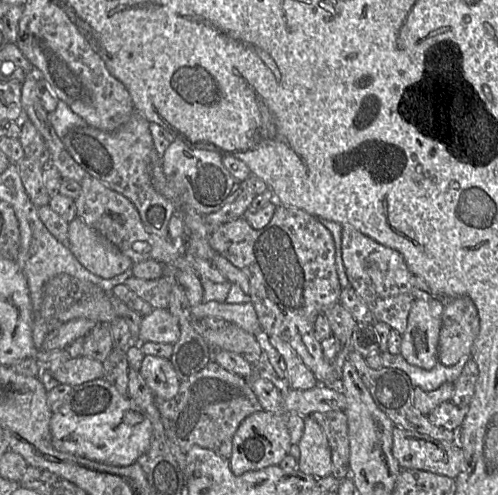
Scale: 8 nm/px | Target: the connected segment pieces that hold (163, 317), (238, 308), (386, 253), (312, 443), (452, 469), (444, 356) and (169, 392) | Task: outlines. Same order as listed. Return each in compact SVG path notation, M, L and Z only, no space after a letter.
M156 308L142 316L137 342L153 341L174 344L180 336L178 320L167 308Z
M211 301L201 303L191 308L191 315L195 321L200 321L206 317L221 318L227 323L239 326L254 336L261 330L252 302L229 304Z
M342 226L341 253L349 283L372 312L375 321L384 322L403 335L415 298L411 289L412 273L402 255L351 226Z
M305 417L304 433L298 444L298 470L317 479L332 475L331 450L327 437L312 417Z
M395 427L392 453L401 469L416 469L455 479L466 467L463 449L458 443L441 442Z
M469 297L448 301L442 314L438 361L444 366L453 366L461 357L471 356L479 329L477 308Z
M144 355L139 373L157 399L172 399L179 390L180 380L170 358Z

